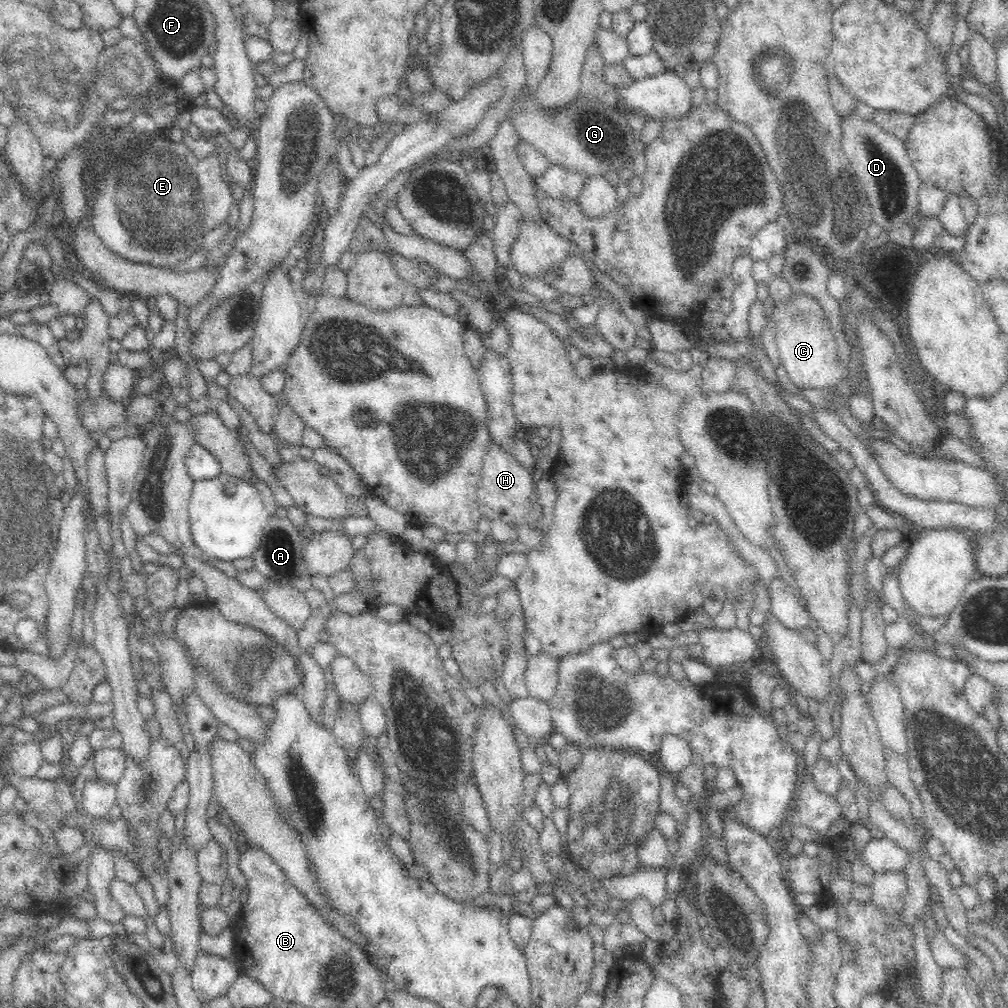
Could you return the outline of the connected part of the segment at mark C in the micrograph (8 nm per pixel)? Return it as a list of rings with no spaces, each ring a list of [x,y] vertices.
[[[791,291],[786,300],[773,301],[773,308],[766,314],[767,322],[771,322],[772,336],[776,352],[778,352],[779,366],[782,366],[792,384],[800,389],[815,390],[815,388],[835,387],[842,378],[842,367],[838,361],[836,341],[831,331],[830,323],[823,313],[821,304],[804,292]]]

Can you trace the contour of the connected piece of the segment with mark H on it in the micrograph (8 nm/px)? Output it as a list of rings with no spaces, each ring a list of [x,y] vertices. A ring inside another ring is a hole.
[[[490,435],[490,440],[487,440],[488,448],[484,452],[484,462],[480,466],[480,478],[475,490],[476,502],[481,512],[490,521],[502,521],[506,524],[510,522],[519,522],[526,526],[526,513],[530,510],[530,504],[527,503],[527,498],[535,490],[535,481],[537,476],[524,468],[509,448],[496,443]]]

